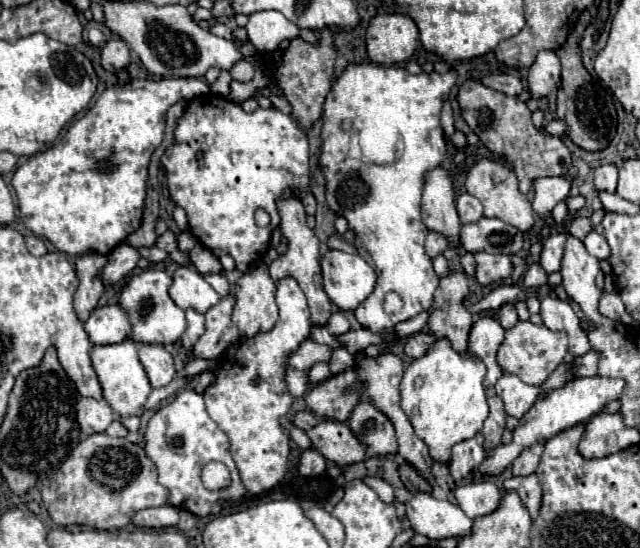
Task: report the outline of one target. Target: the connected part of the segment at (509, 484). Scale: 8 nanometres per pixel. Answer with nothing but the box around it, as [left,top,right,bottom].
[502,475,542,519]

